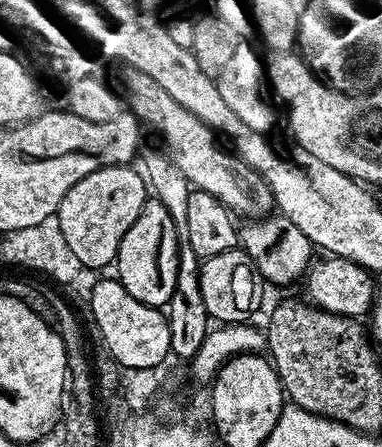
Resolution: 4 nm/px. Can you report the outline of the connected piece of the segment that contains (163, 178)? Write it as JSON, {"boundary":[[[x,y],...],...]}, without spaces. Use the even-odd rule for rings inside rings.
{"boundary":[[[150,152],[145,156],[144,174],[155,199],[160,200],[166,206],[175,224],[179,266],[176,271],[174,294],[166,305],[166,315],[170,326],[171,353],[185,360],[191,360],[196,356],[210,331],[210,317],[202,299],[200,286],[200,259],[191,249],[187,233],[187,203],[192,188],[175,161],[167,153],[161,152]]]}

